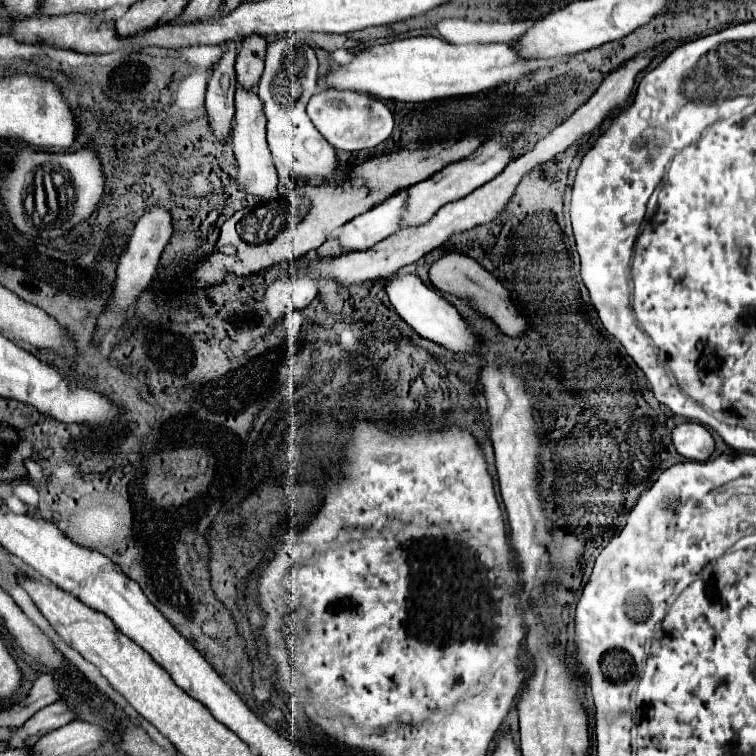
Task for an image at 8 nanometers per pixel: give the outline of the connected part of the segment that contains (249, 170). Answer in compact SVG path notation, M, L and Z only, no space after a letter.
M236 92L236 116L234 116L234 132L232 132L234 156L238 160L238 178L236 182L248 192L252 198L268 198L270 192L276 190L278 174L272 160L272 152L266 142L266 116L256 92Z

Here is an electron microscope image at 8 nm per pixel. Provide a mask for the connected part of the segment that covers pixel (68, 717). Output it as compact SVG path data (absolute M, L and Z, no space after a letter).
M60 700L56 704L50 704L46 708L42 708L40 712L36 712L10 740L10 744L14 748L18 746L26 746L24 738L40 738L52 730L58 730L70 722L76 720L76 712L70 708L70 704L66 700Z

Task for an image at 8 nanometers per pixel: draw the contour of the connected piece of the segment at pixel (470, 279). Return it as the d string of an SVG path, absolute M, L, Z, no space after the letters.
M456 252L444 254L440 260L432 262L428 276L430 276L430 282L434 284L434 288L438 288L440 292L450 292L460 298L468 298L470 304L480 314L488 316L506 336L522 336L524 334L526 322L520 318L516 308L510 304L508 290L490 272L486 272L474 258L468 258L468 256L456 254Z

